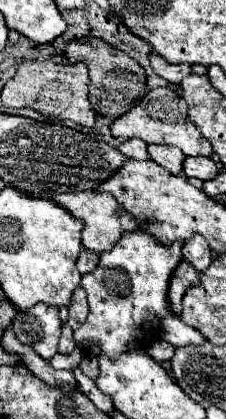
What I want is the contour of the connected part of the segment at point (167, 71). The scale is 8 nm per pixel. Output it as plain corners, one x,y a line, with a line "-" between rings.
150,54
150,64
154,68
154,72
158,76
162,76
164,80
168,80
170,84
180,84
184,80
184,76
190,74
190,66
188,64
170,64
164,58
160,58
160,54

